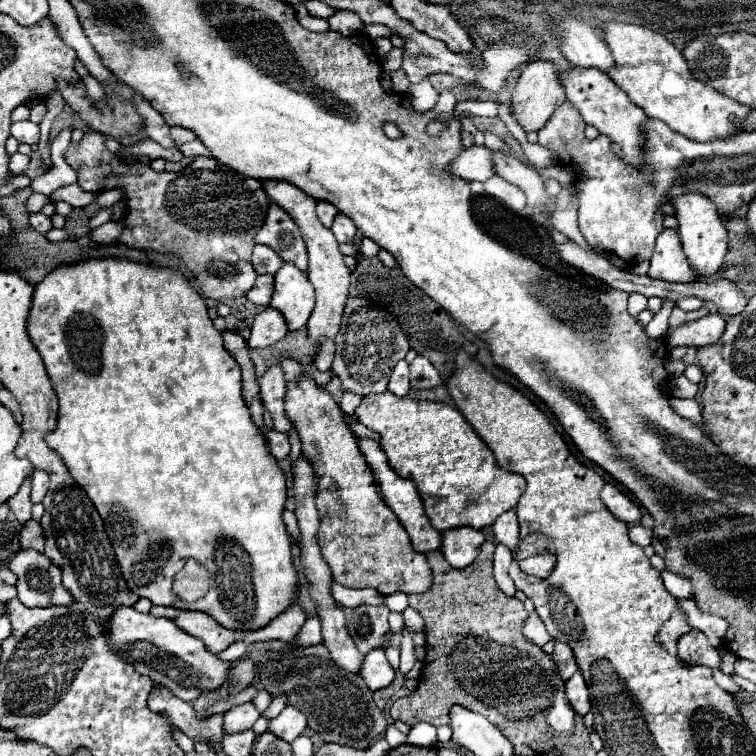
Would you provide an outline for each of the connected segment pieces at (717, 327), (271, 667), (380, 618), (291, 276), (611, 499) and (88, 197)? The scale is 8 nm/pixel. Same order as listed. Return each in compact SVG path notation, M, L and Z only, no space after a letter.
M708 314L700 320L684 324L672 332L668 332L668 348L672 346L712 346L724 334L726 318L720 314Z
M322 644L304 650L260 652L258 672L262 688L272 696L288 692L288 704L308 716L308 726L316 730L324 742L366 750L386 730L384 712L370 698L370 688L356 674L334 664Z
M360 604L358 608L354 608L352 618L348 622L348 632L362 654L368 654L370 650L382 644L384 634L390 630L388 614L390 610L386 604L380 604L380 606Z
M284 262L276 272L274 296L270 306L278 308L290 330L298 330L306 326L306 320L314 308L314 288L306 276L306 272L298 270L292 262Z
M606 484L602 488L602 502L606 504L606 508L622 522L626 524L638 524L640 522L640 510L638 506L626 496L622 494L614 484Z
M78 184L58 188L50 196L53 202L63 201L71 206L86 206L90 202L96 202L96 198L98 198L96 192L86 192Z

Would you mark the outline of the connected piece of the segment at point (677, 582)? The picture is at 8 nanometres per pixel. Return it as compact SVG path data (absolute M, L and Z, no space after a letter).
M662 570L660 576L662 576L662 582L664 582L666 590L672 596L676 596L676 598L690 598L692 596L692 586L690 586L688 578L682 578L682 576L672 574L668 570Z

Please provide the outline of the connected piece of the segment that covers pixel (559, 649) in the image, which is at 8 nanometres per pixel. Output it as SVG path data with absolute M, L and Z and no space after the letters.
M556 642L554 652L552 652L552 660L556 662L562 680L568 680L568 678L578 670L574 652L572 652L572 648L570 648L568 644L564 644L564 642Z

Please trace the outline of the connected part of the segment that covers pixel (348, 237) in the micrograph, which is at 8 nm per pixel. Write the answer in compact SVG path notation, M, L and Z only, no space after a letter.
M338 212L334 222L332 222L332 232L334 232L338 242L352 242L354 234L356 234L356 226L354 226L352 218L348 218L346 214Z

